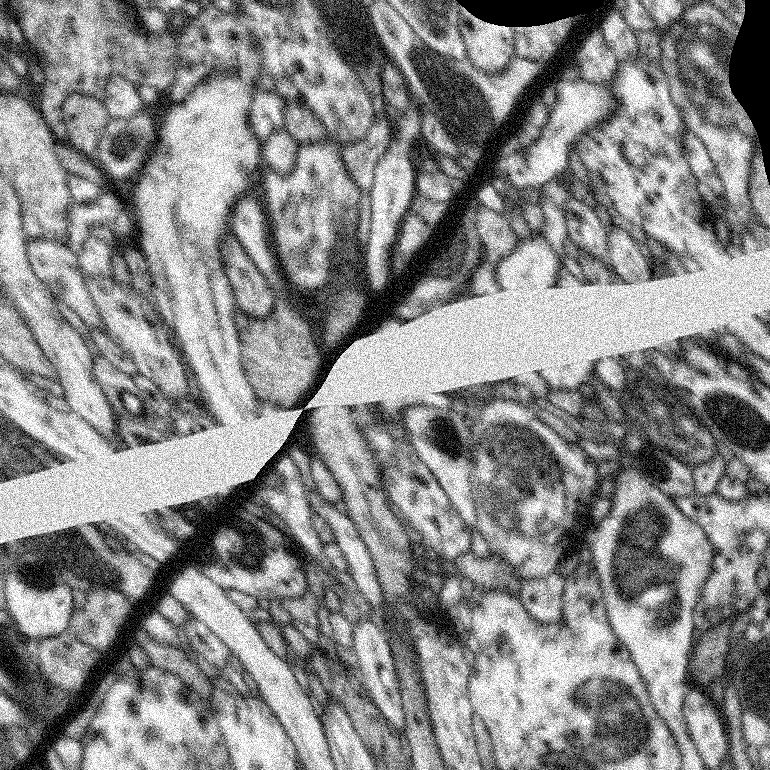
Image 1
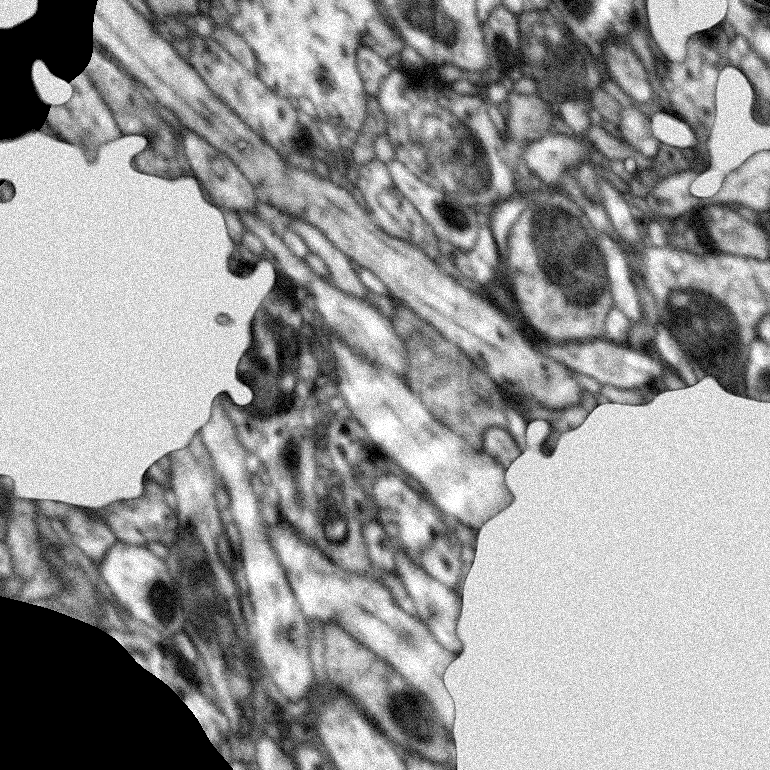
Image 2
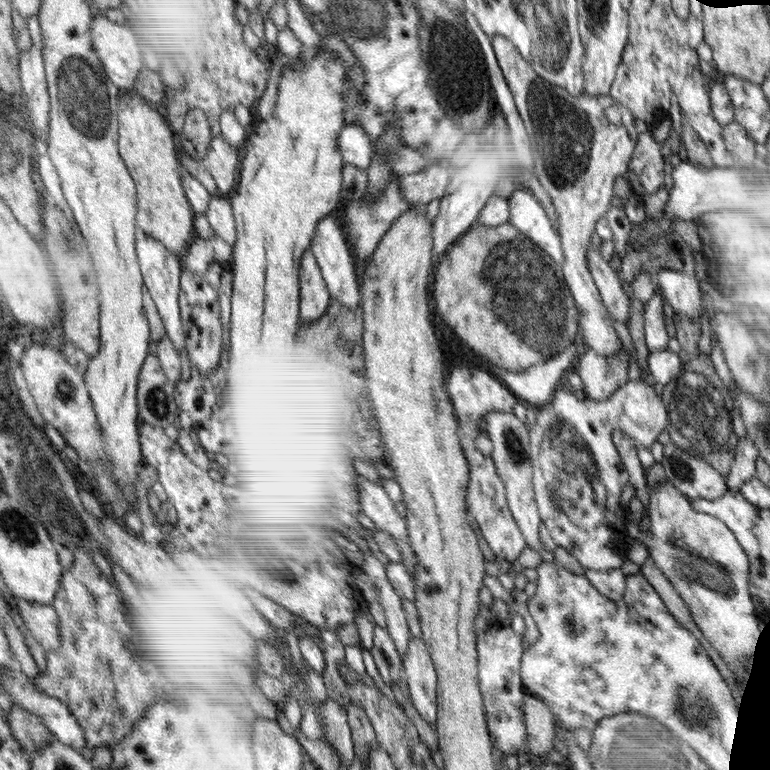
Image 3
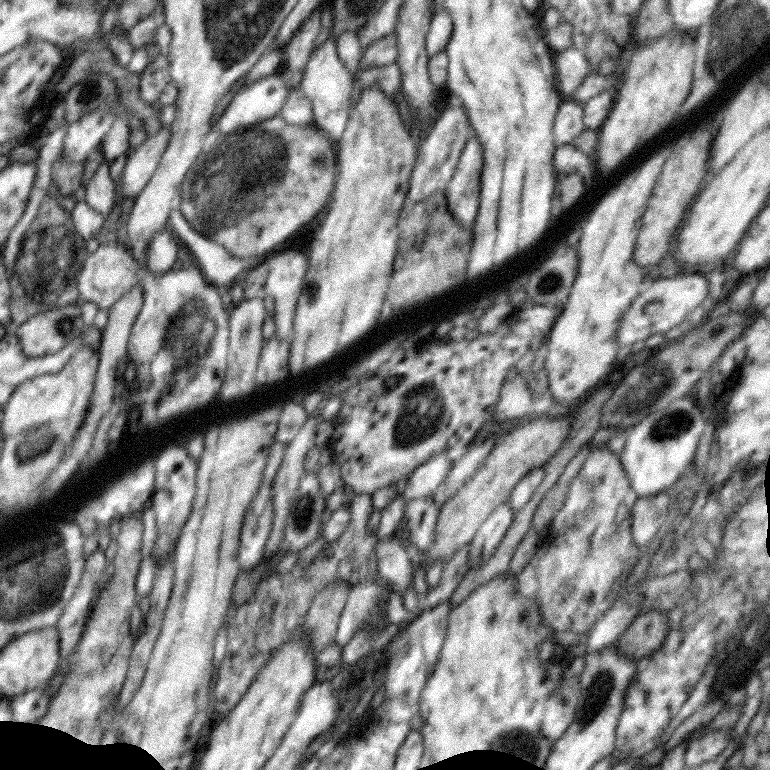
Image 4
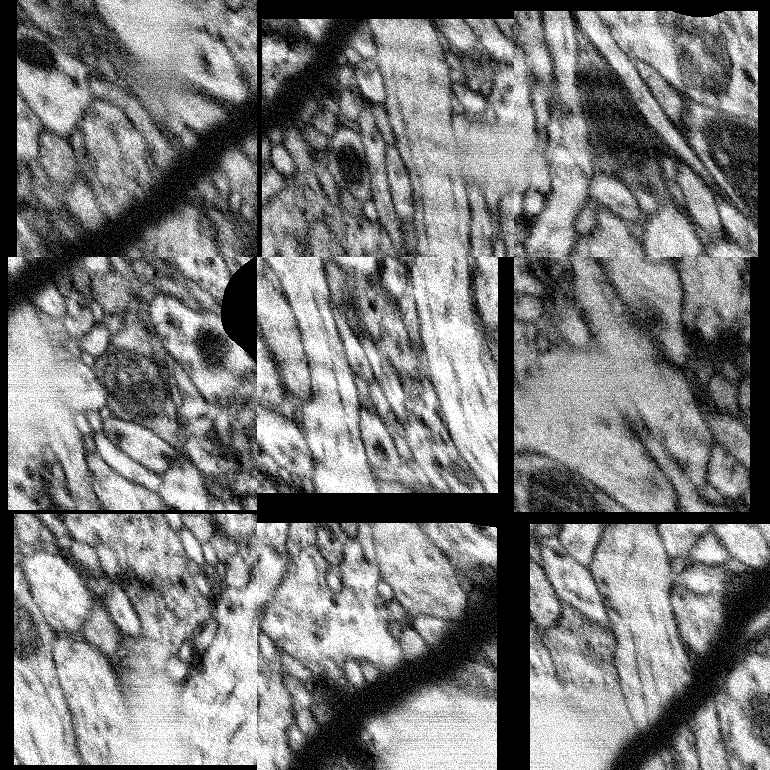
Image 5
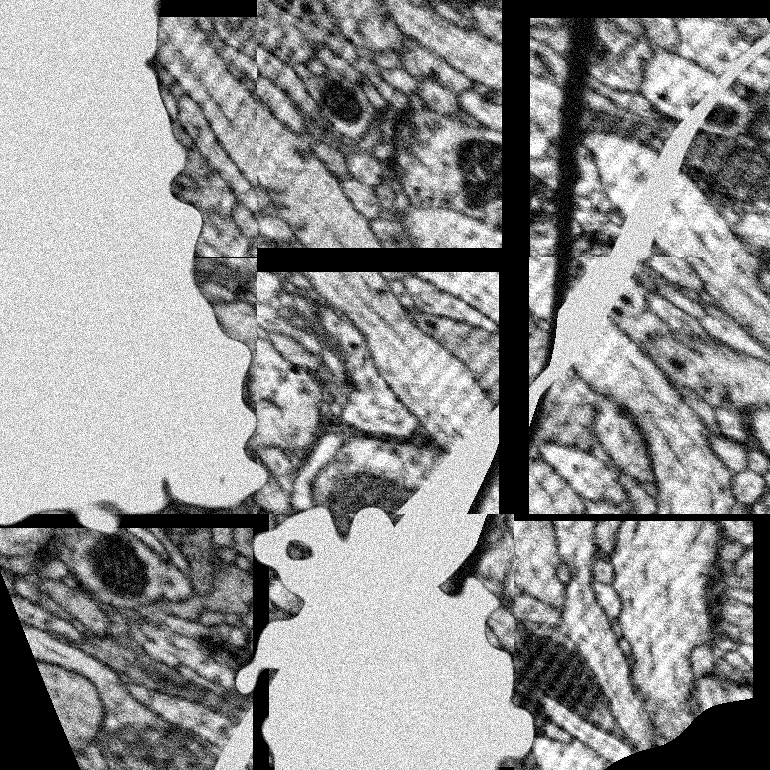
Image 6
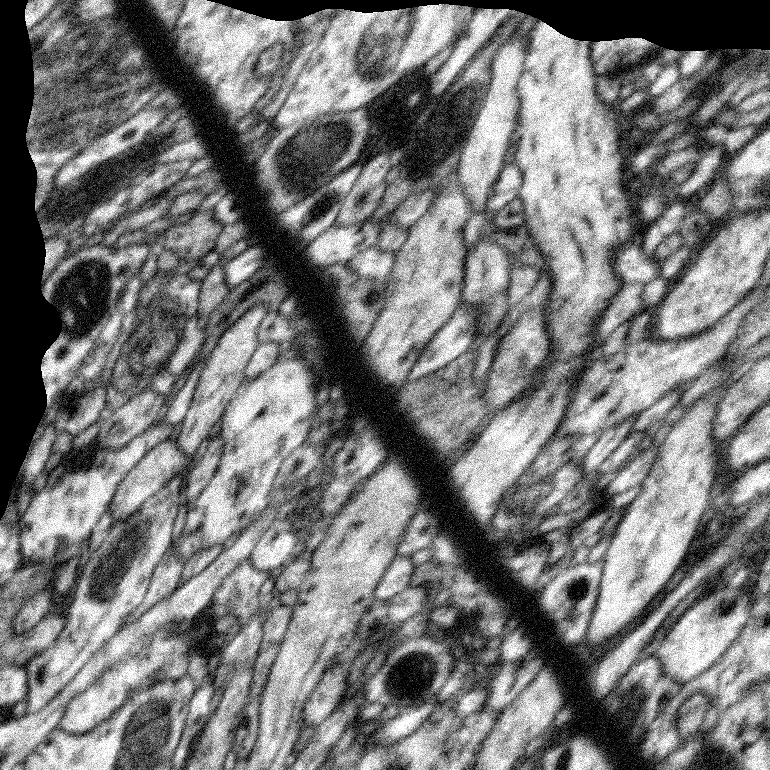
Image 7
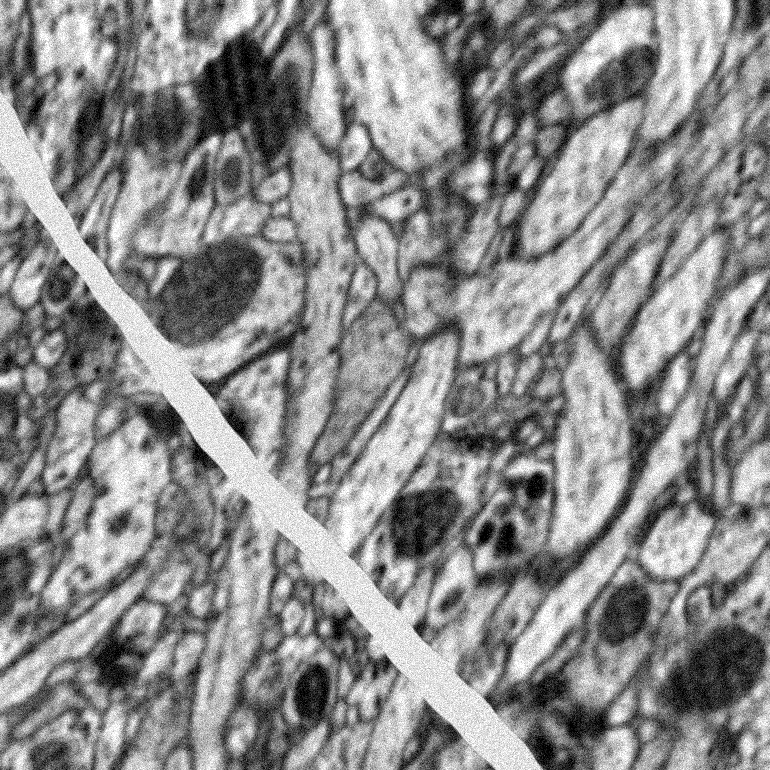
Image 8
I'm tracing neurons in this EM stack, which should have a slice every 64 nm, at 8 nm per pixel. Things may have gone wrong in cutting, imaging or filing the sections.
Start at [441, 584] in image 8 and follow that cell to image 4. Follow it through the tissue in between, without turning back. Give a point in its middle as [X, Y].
[427, 480]

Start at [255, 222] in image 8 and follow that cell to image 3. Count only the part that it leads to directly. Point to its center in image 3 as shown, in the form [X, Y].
[525, 213]

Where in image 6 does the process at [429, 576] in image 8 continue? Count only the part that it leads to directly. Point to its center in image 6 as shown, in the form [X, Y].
[436, 96]

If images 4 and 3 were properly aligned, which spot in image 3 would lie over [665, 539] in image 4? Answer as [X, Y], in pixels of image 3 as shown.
[21, 639]

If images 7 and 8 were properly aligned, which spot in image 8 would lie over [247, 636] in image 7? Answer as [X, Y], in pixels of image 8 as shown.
[155, 669]

